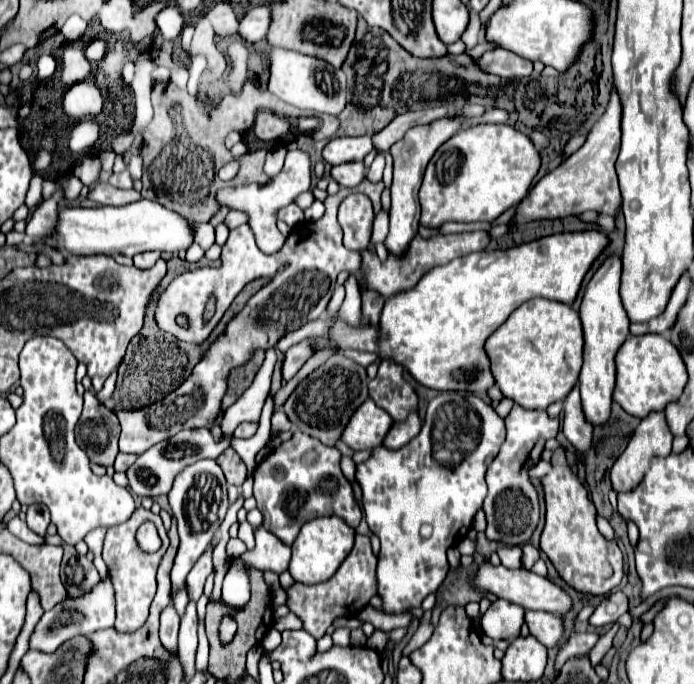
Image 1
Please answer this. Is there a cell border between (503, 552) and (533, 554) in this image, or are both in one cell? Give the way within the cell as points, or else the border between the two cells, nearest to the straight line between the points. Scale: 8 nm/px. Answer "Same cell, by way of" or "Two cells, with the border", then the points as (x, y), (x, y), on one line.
Two cells, with the border (521, 546), (523, 552), (523, 568)

